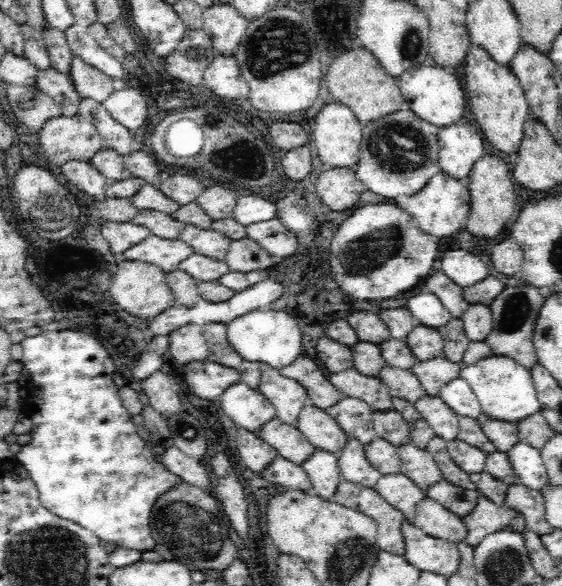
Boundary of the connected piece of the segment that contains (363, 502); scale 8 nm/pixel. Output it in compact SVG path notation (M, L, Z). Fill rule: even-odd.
M342 481L331 500L348 508L354 508L376 520L377 543L382 552L396 553L398 556L405 554L401 529L401 524L405 520L404 513L388 504L375 488L364 488Z

